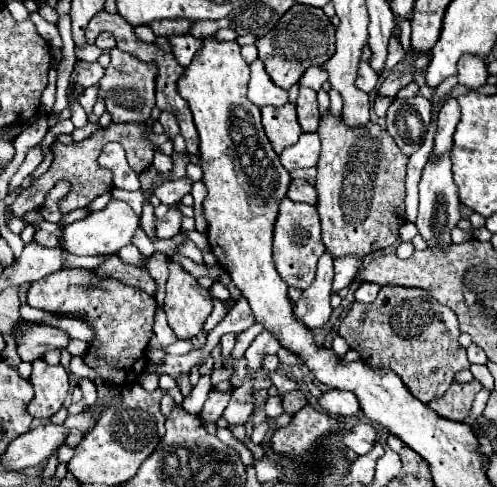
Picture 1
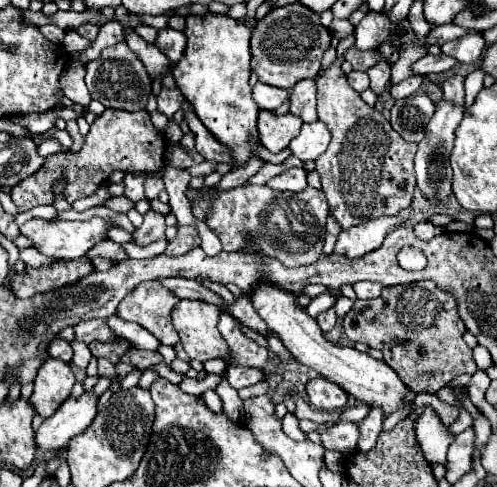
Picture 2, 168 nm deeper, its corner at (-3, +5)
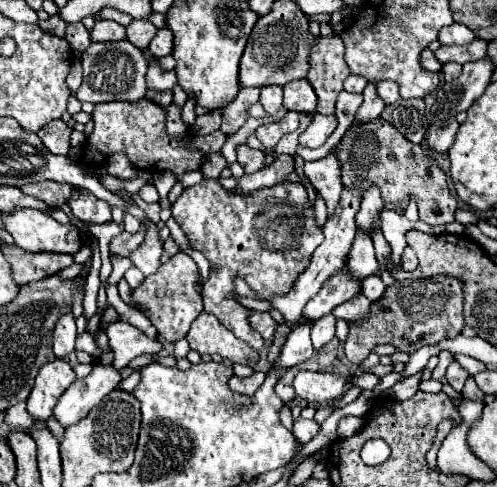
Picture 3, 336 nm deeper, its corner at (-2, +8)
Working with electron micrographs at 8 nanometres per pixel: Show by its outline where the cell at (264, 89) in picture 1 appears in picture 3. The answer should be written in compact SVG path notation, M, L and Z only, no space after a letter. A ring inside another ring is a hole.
M264 86L260 94L260 104L268 114L274 114L282 106L282 88L280 86Z

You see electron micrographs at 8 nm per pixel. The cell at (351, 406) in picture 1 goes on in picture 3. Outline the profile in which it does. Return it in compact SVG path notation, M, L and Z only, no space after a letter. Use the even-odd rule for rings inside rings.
M298 372L294 378L292 388L296 390L296 396L300 396L306 402L330 402L342 396L346 378L338 374L328 374L328 372Z

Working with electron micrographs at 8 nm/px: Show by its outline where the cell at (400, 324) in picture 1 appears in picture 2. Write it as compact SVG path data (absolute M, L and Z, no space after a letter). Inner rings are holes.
M417 281L409 285L383 287L381 295L371 301L355 301L351 311L343 319L345 335L351 341L361 341L371 349L379 349L383 353L383 361L399 371L399 377L413 393L437 393L441 387L451 383L455 377L477 371L477 363L473 361L473 353L463 341L465 325L457 315L457 301L453 295L439 291L433 281Z

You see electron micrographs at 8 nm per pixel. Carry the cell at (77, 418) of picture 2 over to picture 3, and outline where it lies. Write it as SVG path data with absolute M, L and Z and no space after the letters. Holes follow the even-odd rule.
M94 364L92 372L84 380L74 380L62 394L54 408L56 420L62 426L76 424L90 412L90 408L94 408L106 394L110 394L120 380L120 370L116 370L112 364Z

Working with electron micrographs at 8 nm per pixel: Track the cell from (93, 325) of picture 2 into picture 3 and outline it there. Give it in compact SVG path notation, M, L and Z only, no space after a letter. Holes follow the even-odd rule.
M128 322L108 324L106 334L110 338L110 350L114 352L114 366L118 370L126 368L130 360L142 354L158 354L162 350L162 342L148 338L142 330L134 328Z

